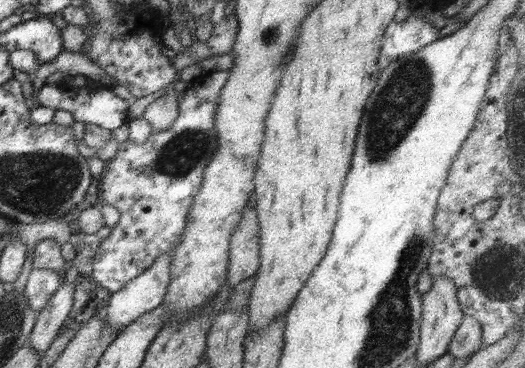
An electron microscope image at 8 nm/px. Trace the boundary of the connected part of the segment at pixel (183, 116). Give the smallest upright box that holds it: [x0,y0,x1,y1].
[91,69,231,294]

